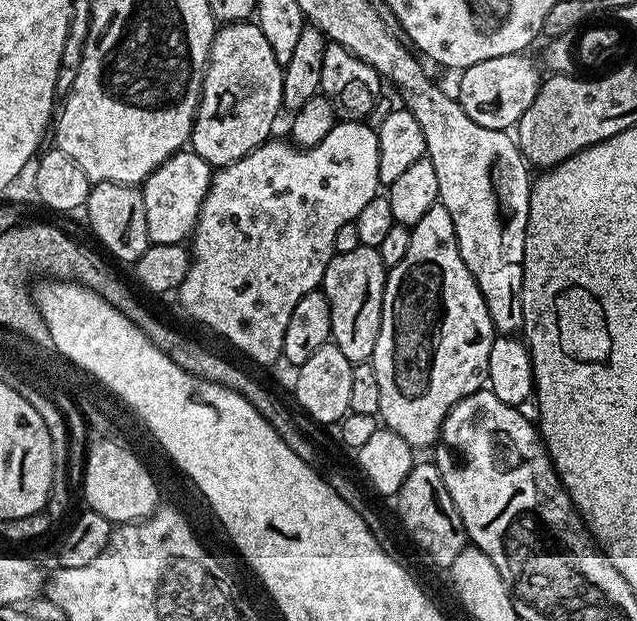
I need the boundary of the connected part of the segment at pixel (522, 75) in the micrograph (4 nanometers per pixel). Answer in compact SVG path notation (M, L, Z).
M527 53L494 56L494 60L470 62L463 67L464 75L460 78L458 101L470 120L483 128L511 131L520 121L522 112L534 104L542 81L542 70Z

